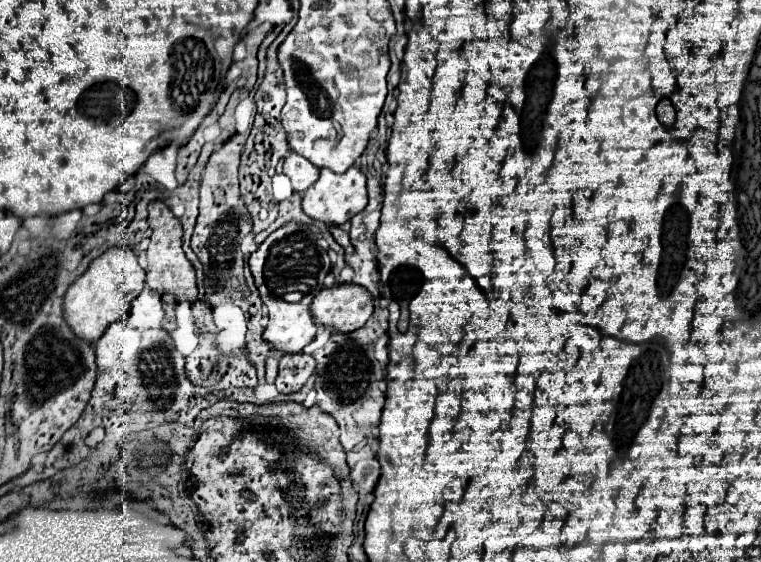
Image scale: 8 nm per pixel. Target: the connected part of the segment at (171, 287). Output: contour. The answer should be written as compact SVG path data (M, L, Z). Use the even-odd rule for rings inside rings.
M155 200L149 204L149 218L147 224L151 228L151 246L147 250L147 286L149 290L165 296L171 294L175 302L189 302L193 304L197 300L197 286L195 286L195 268L185 258L185 252L181 248L183 228L181 222L173 216L173 212L161 202Z

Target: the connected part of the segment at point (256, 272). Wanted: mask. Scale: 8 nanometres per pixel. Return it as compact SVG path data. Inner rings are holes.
M289 222L283 228L279 228L277 232L273 232L249 258L249 268L251 268L251 274L253 274L255 286L259 290L261 302L269 310L269 324L263 330L263 340L273 344L271 348L275 348L275 350L279 350L283 354L299 354L315 338L317 326L311 320L309 306L311 306L311 300L321 292L323 278L331 270L331 262L329 262L327 252L323 248L319 248L319 238L321 238L321 234L311 232L309 226Z

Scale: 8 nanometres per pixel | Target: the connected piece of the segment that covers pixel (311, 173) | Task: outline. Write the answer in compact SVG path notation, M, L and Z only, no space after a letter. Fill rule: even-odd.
M289 154L283 162L283 174L291 178L293 192L303 194L311 184L319 180L319 170L299 154Z

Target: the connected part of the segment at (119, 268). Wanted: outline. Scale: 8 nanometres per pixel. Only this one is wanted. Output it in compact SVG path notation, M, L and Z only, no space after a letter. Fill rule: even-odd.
M109 248L95 258L87 272L69 286L63 302L63 318L73 334L85 342L97 342L107 326L119 322L131 310L131 302L141 294L145 286L145 270L139 266L137 256L129 248Z

